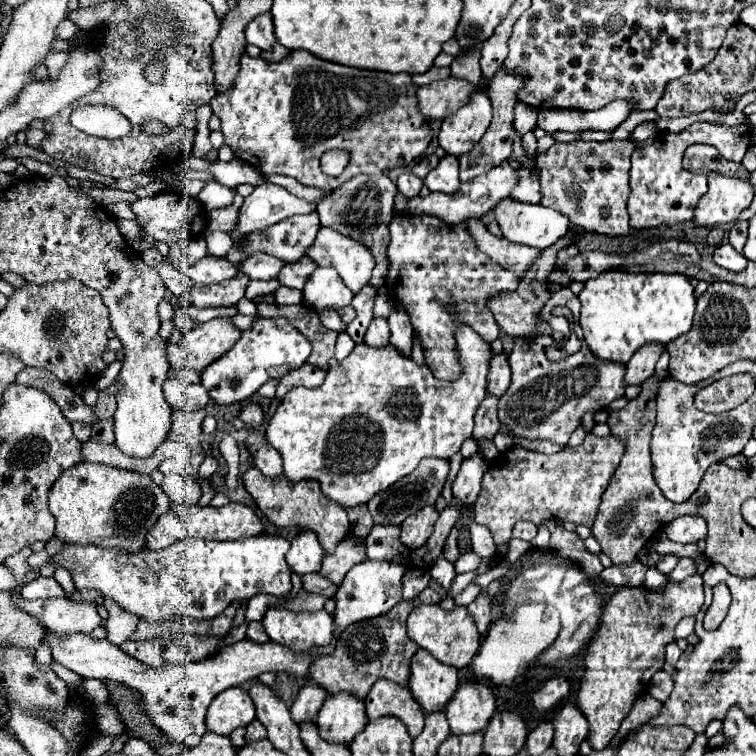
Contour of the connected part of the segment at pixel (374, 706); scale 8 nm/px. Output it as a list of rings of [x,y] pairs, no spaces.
[[[377,680],[373,684],[371,692],[365,698],[365,712],[369,722],[383,716],[399,718],[413,738],[421,734],[425,724],[425,714],[413,700],[409,688],[399,686],[391,680]]]

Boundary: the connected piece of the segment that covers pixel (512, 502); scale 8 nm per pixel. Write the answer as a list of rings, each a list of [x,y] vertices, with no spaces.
[[[587,434],[579,446],[567,446],[557,454],[509,448],[489,464],[483,476],[483,488],[473,506],[475,522],[493,532],[497,546],[511,540],[511,528],[519,520],[533,522],[535,526],[545,524],[545,520],[557,520],[591,528],[601,494],[605,492],[621,456],[623,442],[619,438],[599,438],[595,434]]]

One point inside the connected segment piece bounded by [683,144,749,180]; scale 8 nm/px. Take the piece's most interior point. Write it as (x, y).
(700, 159)

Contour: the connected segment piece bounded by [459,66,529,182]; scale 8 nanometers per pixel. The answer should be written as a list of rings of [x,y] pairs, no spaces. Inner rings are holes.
[[[501,66],[495,76],[489,80],[487,86],[487,96],[493,102],[493,120],[491,126],[487,128],[483,140],[475,146],[473,152],[467,152],[459,158],[459,174],[461,174],[461,182],[467,182],[499,164],[503,164],[503,160],[509,160],[509,156],[513,154],[513,138],[515,138],[515,128],[513,128],[513,106],[519,102],[517,100],[517,92],[525,86],[525,82],[529,80],[527,74],[523,72],[515,72],[515,70],[507,70],[505,66]]]

